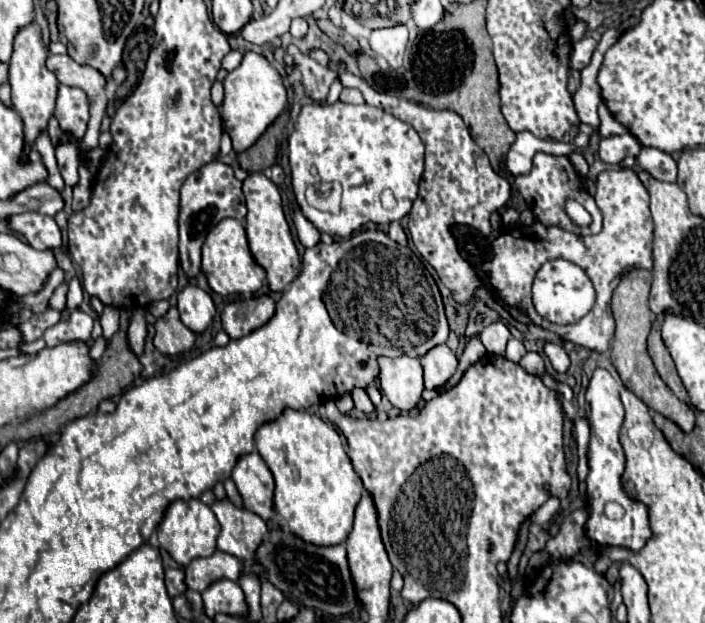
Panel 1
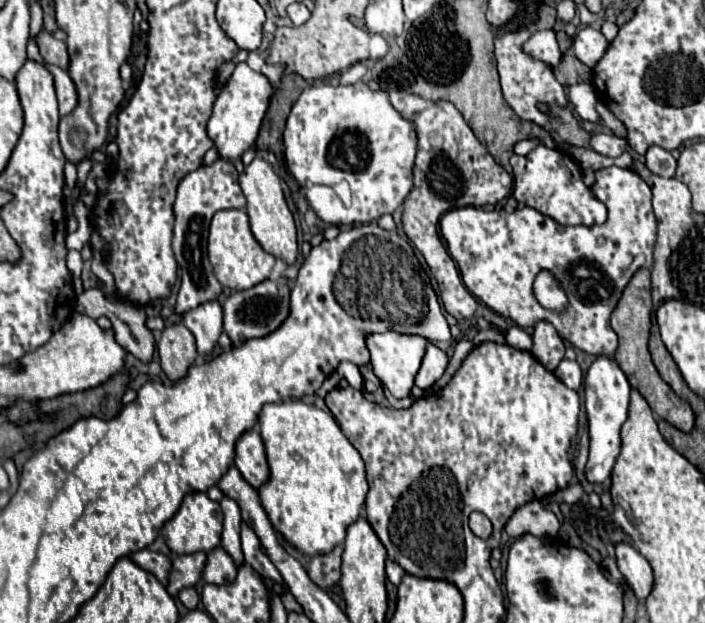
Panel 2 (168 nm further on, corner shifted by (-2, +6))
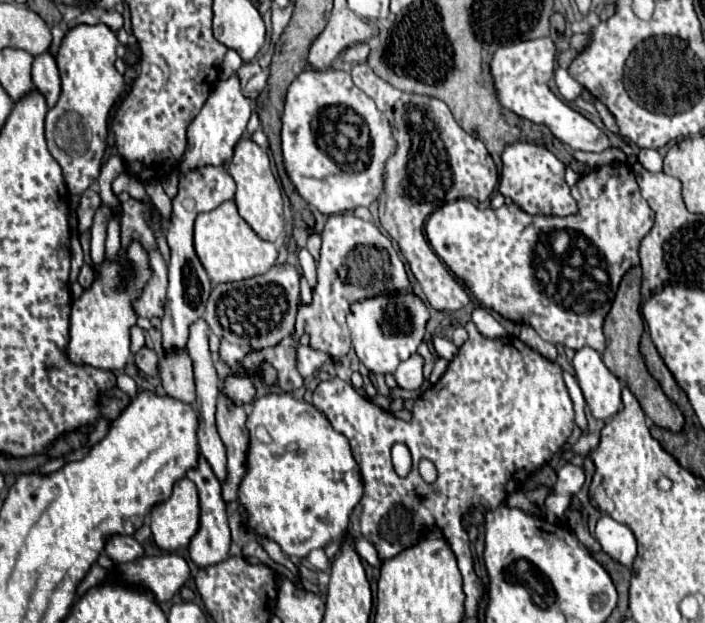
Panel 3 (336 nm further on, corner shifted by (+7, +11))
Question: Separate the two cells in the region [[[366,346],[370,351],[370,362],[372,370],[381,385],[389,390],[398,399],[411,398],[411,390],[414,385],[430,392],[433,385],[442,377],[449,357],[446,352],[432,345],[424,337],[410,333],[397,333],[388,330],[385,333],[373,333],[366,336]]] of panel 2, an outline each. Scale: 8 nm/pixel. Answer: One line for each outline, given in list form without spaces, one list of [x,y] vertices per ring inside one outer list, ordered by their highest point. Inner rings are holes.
[[[388,330],[385,333],[373,333],[366,336],[366,346],[370,351],[370,362],[372,370],[381,385],[389,390],[398,399],[411,398],[411,390],[415,385],[415,376],[418,373],[422,358],[426,353],[426,347],[430,343],[424,337],[410,333],[397,333]]]
[[[428,343],[426,353],[415,376],[414,384],[418,388],[430,392],[433,385],[444,374],[448,362],[449,357],[446,352],[440,350],[439,347],[437,348],[436,345]]]

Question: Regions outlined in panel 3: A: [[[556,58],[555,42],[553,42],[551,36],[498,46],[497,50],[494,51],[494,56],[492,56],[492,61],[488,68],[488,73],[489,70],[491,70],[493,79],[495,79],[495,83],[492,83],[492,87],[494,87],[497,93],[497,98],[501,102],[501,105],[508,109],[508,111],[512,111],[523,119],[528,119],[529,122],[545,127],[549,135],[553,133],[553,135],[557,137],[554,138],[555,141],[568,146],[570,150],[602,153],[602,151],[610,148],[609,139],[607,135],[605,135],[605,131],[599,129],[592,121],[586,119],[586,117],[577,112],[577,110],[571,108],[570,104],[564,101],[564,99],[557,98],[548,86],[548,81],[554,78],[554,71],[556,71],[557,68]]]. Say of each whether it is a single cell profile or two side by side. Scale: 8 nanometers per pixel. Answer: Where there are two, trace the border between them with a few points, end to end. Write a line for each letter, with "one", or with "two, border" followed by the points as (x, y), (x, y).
A: one

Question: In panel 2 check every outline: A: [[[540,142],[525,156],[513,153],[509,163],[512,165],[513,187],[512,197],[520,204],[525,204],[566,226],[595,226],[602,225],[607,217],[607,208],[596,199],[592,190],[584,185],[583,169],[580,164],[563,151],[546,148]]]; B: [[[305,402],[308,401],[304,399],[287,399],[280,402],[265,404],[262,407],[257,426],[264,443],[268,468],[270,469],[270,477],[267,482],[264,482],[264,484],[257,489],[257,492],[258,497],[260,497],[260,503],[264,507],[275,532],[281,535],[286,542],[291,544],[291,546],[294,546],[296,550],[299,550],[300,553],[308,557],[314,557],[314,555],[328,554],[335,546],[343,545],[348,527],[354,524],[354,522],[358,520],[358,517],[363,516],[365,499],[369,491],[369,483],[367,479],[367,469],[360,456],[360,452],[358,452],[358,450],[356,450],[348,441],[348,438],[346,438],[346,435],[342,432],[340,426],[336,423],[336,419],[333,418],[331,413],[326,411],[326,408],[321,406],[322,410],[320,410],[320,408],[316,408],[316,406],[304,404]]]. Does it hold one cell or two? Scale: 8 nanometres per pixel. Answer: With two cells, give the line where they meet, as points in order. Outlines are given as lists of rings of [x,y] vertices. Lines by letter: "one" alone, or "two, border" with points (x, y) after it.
A: one
B: one

